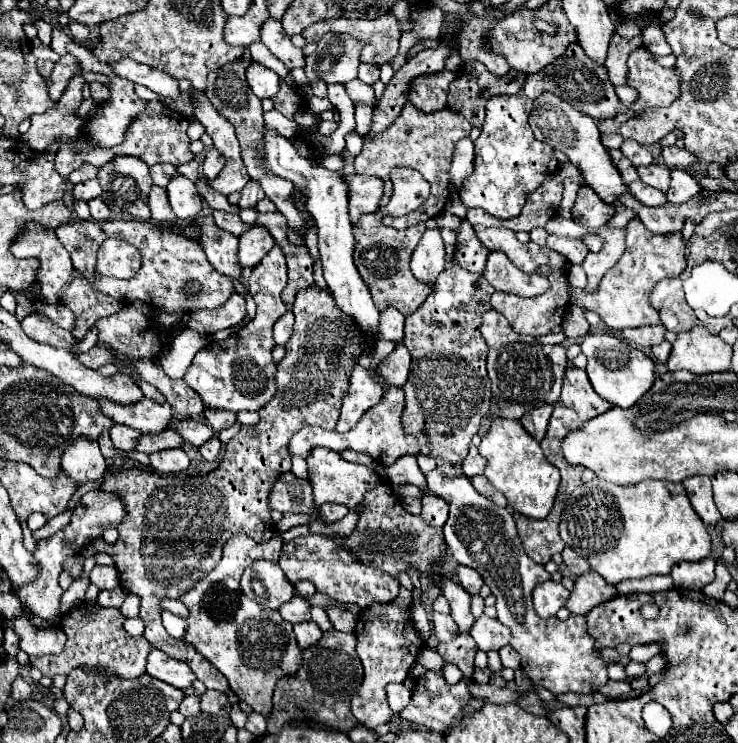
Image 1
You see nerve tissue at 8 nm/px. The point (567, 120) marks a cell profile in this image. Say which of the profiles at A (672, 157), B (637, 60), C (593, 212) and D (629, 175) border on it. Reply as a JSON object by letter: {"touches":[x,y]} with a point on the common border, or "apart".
{"A":"apart","B":"apart","C":{"touches":[599,196]},"D":{"touches":[616,168]}}

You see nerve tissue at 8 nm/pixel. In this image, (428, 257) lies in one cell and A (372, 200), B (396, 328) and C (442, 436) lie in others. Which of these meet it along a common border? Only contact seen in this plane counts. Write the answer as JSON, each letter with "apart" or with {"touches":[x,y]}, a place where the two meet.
{"A":"apart","B":"apart","C":{"touches":[440,273]}}

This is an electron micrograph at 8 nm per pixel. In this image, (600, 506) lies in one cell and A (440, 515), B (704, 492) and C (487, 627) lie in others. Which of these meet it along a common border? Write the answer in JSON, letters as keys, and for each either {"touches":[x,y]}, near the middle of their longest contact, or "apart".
{"A":"apart","B":{"touches":[691,504]},"C":"apart"}

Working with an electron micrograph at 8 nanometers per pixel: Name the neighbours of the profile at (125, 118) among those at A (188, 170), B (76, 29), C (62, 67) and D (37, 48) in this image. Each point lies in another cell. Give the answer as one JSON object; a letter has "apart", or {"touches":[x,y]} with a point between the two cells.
{"A":"apart","B":{"touches":[71,38]},"C":{"touches":[74,56]},"D":{"touches":[54,51]}}

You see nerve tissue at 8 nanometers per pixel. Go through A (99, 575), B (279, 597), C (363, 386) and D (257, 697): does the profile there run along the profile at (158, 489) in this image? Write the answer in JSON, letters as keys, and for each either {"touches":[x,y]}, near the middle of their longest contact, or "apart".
{"A":{"touches":[118,573]},"B":"apart","C":{"touches":[343,396]},"D":{"touches":[221,552]}}

